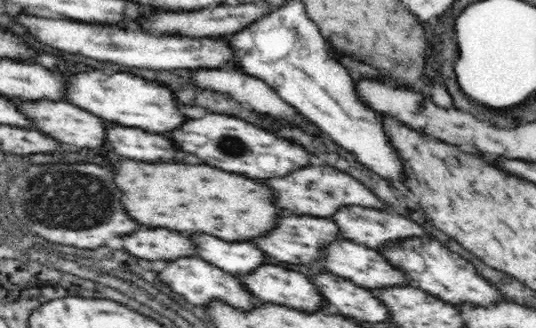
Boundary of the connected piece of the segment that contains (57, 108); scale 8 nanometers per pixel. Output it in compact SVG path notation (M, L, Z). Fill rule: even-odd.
M16 100L16 106L22 114L26 114L26 118L32 122L34 128L38 128L40 132L64 142L64 144L74 144L74 146L102 146L104 144L104 122L100 118L96 118L94 114L80 110L68 102L50 102L50 100L42 100L42 102L22 102Z

